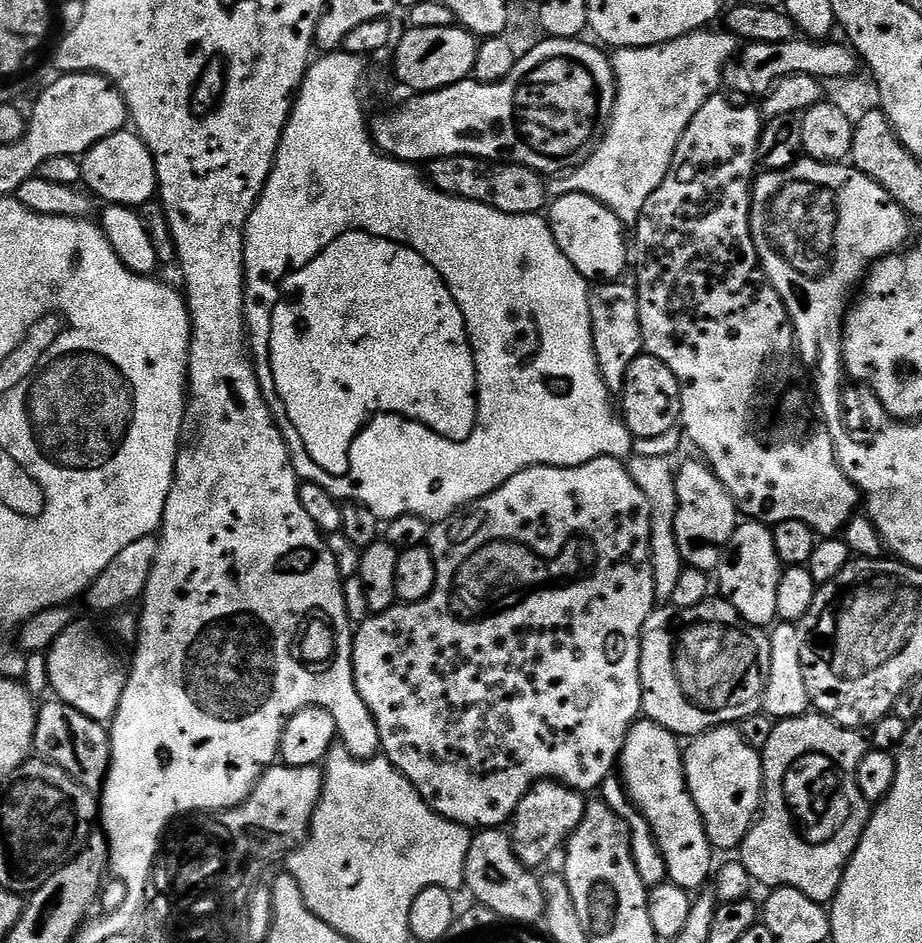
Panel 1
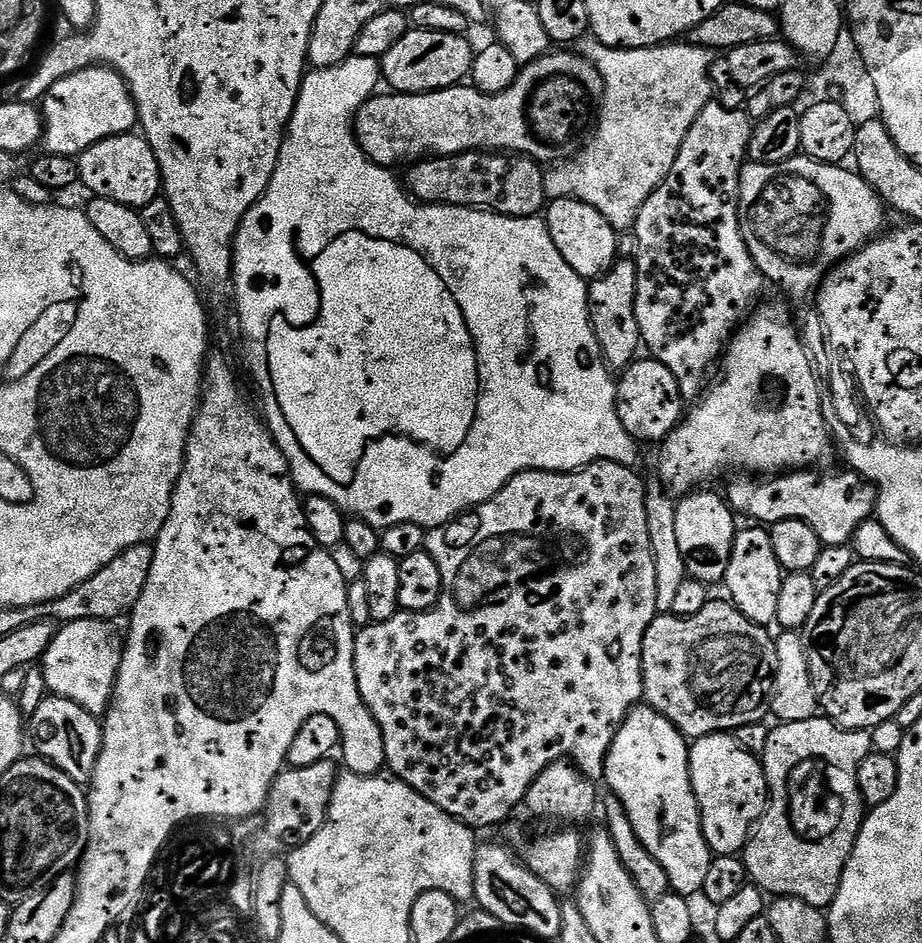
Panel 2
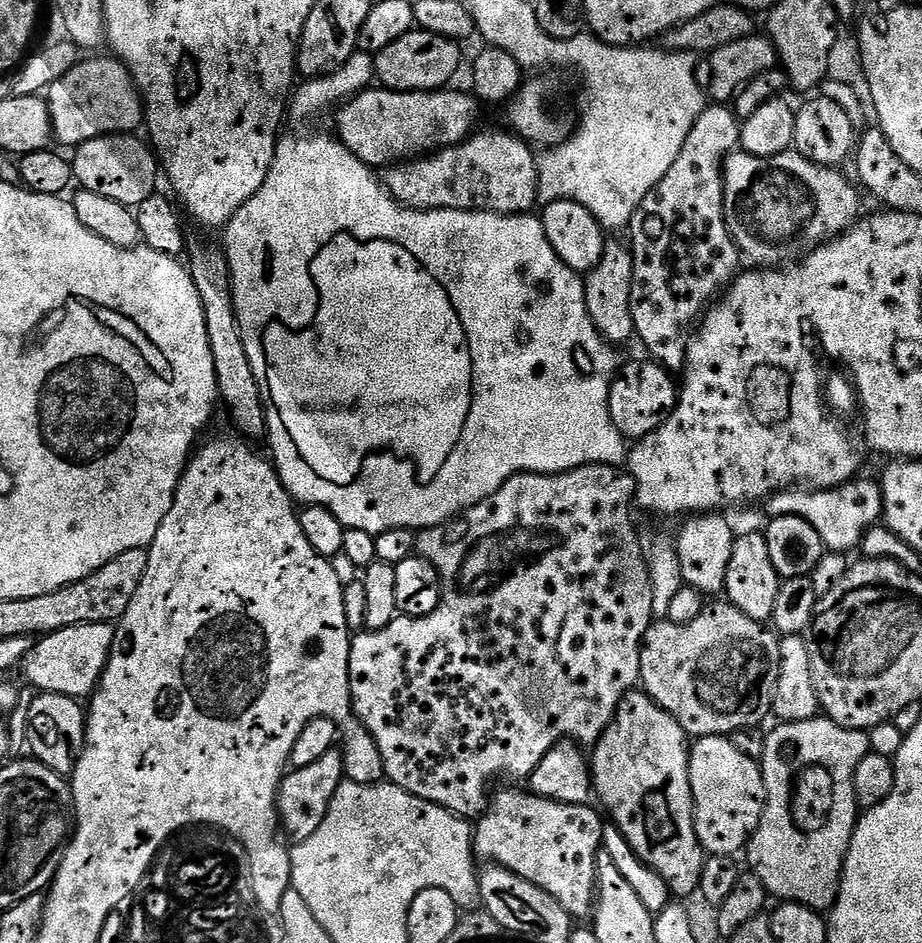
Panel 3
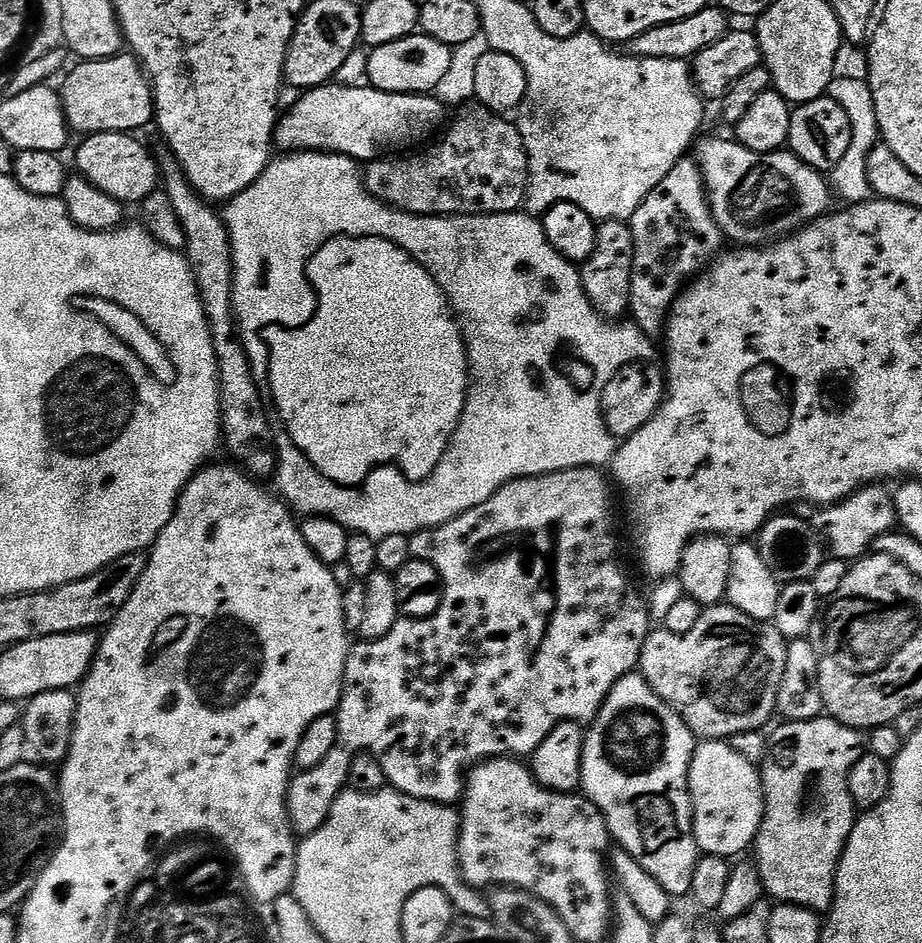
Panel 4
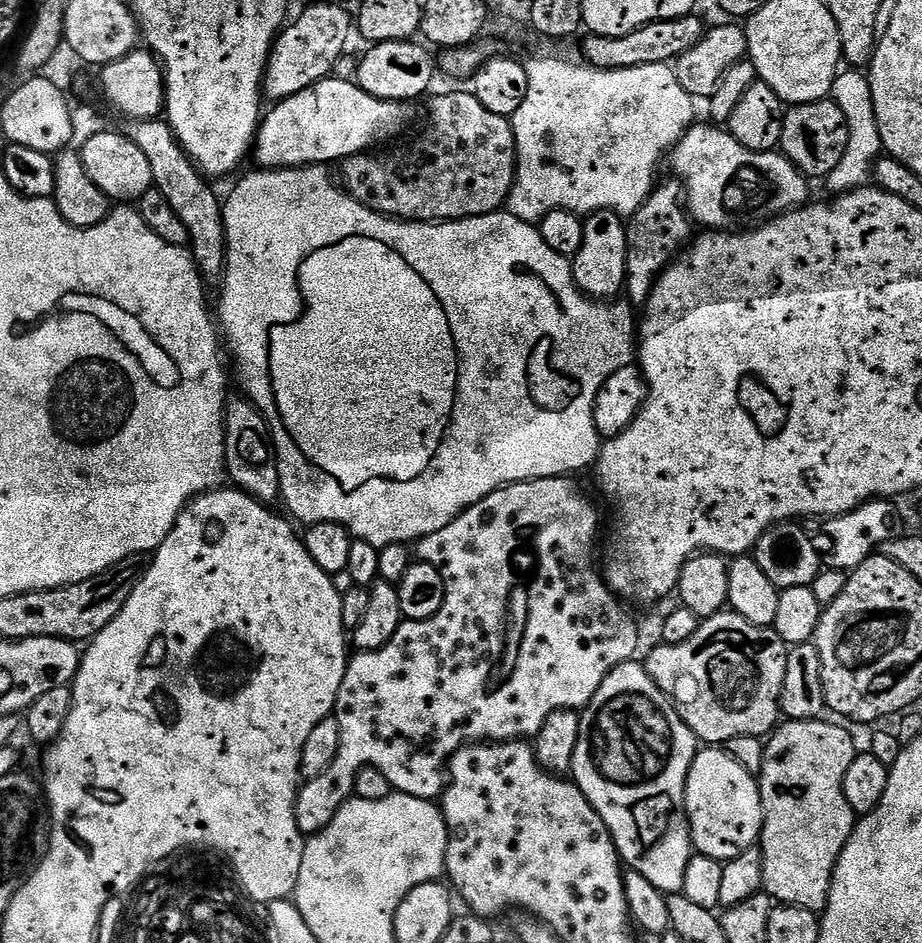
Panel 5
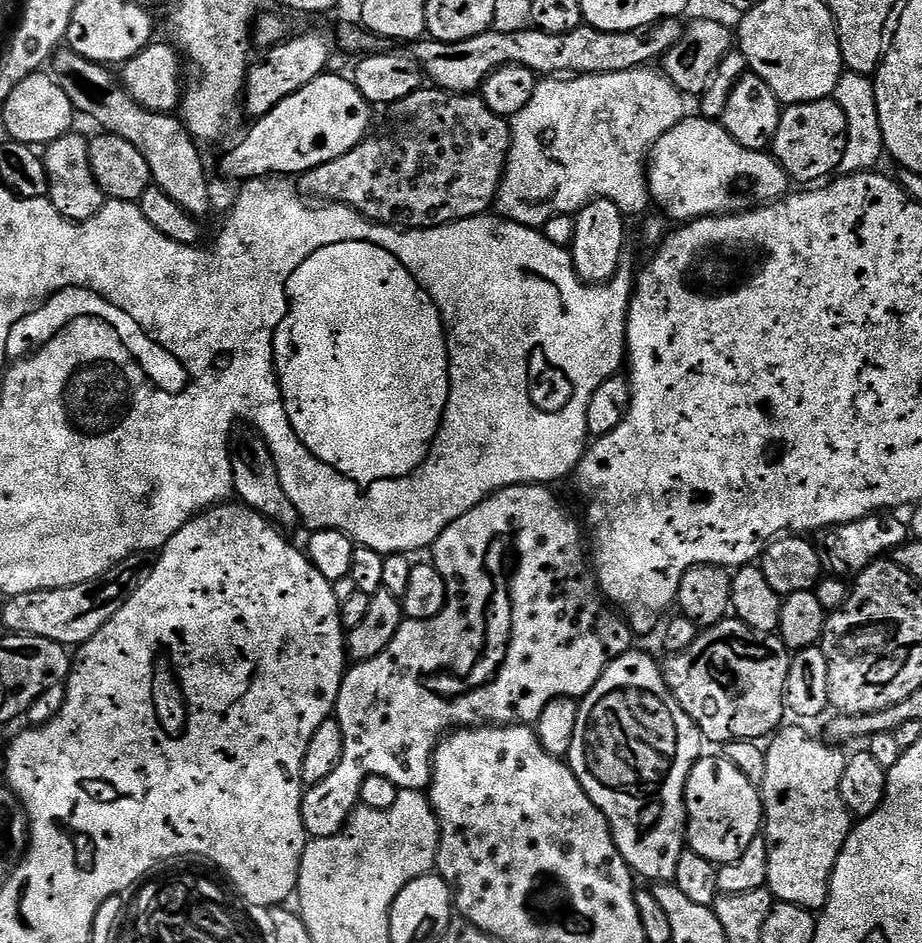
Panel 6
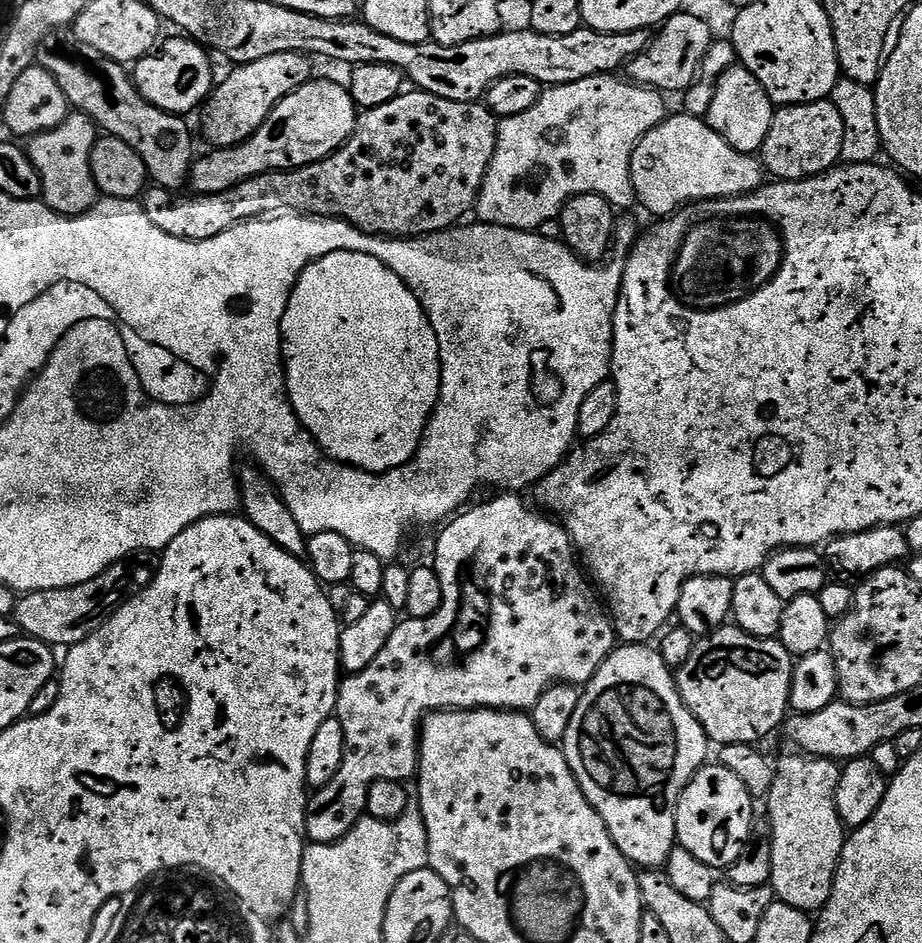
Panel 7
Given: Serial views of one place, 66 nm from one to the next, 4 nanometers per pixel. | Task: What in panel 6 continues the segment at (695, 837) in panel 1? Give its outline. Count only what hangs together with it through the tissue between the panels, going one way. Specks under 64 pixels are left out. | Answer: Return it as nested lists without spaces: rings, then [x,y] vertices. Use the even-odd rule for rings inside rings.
[[[629,650],[623,652],[617,660],[608,661],[604,667],[602,678],[593,686],[579,701],[578,722],[574,722],[574,738],[570,742],[570,750],[566,757],[566,763],[572,772],[578,778],[582,790],[598,806],[598,810],[606,818],[606,822],[612,831],[612,841],[618,846],[622,858],[632,869],[637,877],[645,876],[651,882],[672,882],[676,879],[676,870],[678,868],[678,858],[686,850],[686,825],[688,814],[684,810],[684,787],[688,784],[688,775],[696,761],[701,759],[700,744],[702,737],[700,731],[696,729],[696,723],[688,717],[686,710],[674,698],[674,694],[668,689],[668,684],[664,680],[664,673],[659,663],[655,664],[644,652]]]

